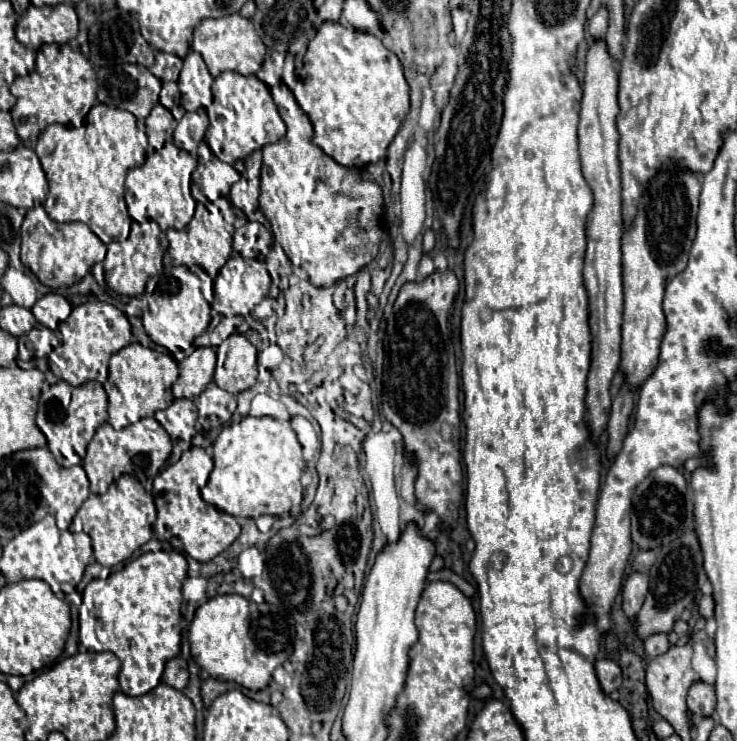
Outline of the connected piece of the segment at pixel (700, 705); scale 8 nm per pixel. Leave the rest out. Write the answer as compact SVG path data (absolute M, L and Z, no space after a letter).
M697 680L691 688L689 688L689 696L687 696L687 706L693 714L701 714L701 716L711 716L715 710L715 686Z

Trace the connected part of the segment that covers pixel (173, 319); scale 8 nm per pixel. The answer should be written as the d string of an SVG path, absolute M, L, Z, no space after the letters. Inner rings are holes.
M187 266L165 268L157 276L157 284L151 290L147 284L145 294L141 296L141 321L149 338L166 348L180 362L195 349L194 340L205 332L211 321L211 304L214 300L213 279L207 274L198 276Z

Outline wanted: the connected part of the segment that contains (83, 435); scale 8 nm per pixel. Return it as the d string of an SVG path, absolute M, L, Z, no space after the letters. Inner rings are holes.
M59 380L53 384L47 392L39 398L39 410L37 410L37 426L45 434L49 442L49 450L53 452L56 462L60 466L70 468L75 465L82 467L85 458L85 450L89 440L93 438L99 424L107 422L108 397L99 382L87 382L83 386L77 386L71 390L71 384ZM73 392L73 396L71 396Z

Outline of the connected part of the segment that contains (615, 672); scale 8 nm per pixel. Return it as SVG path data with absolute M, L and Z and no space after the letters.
M603 658L595 662L595 672L601 684L601 690L605 694L611 694L615 690L619 690L621 686L621 668L617 662L613 662L611 658Z

